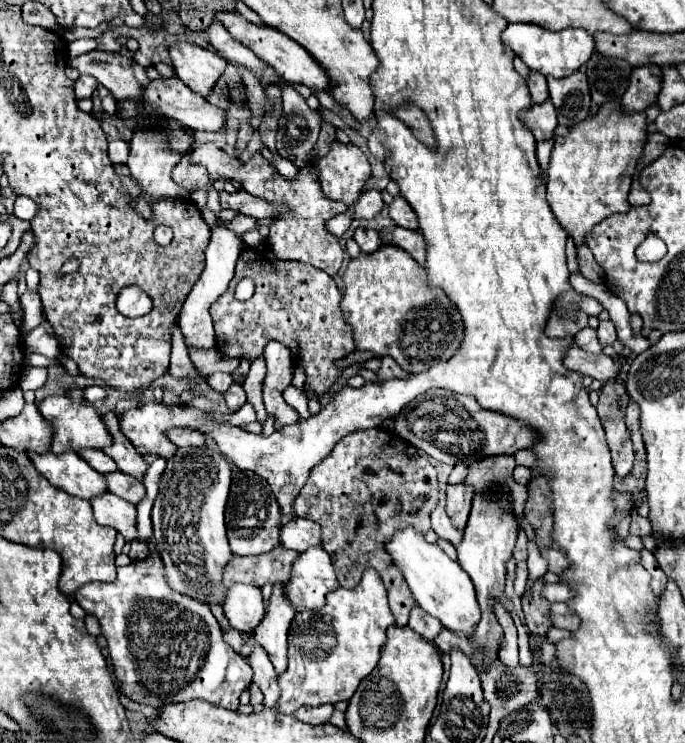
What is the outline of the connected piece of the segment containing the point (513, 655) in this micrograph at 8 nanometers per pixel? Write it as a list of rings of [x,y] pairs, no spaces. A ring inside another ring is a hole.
[[[499,603],[495,605],[495,615],[497,615],[497,621],[501,623],[503,627],[503,641],[501,641],[501,649],[499,649],[499,661],[511,669],[515,669],[519,665],[519,659],[517,659],[517,629],[515,629],[515,623],[511,619],[511,615],[505,611],[505,607]]]

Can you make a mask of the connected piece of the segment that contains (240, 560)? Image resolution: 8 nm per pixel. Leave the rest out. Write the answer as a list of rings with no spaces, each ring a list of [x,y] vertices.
[[[277,545],[263,555],[233,555],[231,561],[223,567],[223,585],[231,587],[235,583],[249,583],[263,587],[265,583],[283,583],[289,577],[291,561],[295,557],[297,553],[285,549],[283,545]]]

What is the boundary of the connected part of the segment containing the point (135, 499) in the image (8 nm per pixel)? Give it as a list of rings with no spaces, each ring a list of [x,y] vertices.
[[[111,471],[111,473],[105,473],[105,483],[107,483],[107,489],[115,495],[119,495],[121,499],[129,501],[129,503],[139,503],[145,495],[145,487],[139,479],[135,479],[133,475],[127,475],[123,471]]]

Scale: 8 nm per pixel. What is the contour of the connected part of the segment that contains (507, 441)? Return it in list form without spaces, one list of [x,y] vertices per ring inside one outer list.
[[[431,389],[407,403],[393,419],[393,427],[407,443],[449,465],[471,465],[471,461],[481,461],[493,455],[513,455],[515,451],[531,445],[531,433],[529,429],[523,429],[519,421],[511,421],[499,413],[487,413],[487,409],[477,405],[475,397],[443,389]]]

